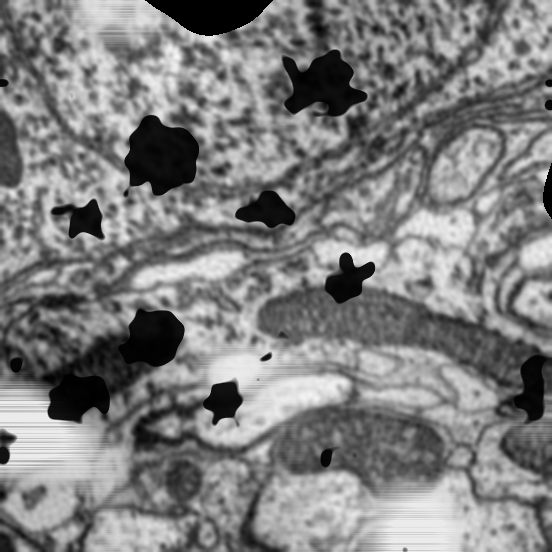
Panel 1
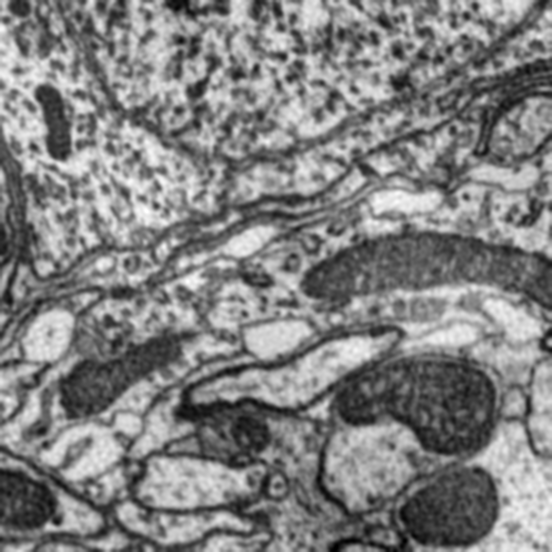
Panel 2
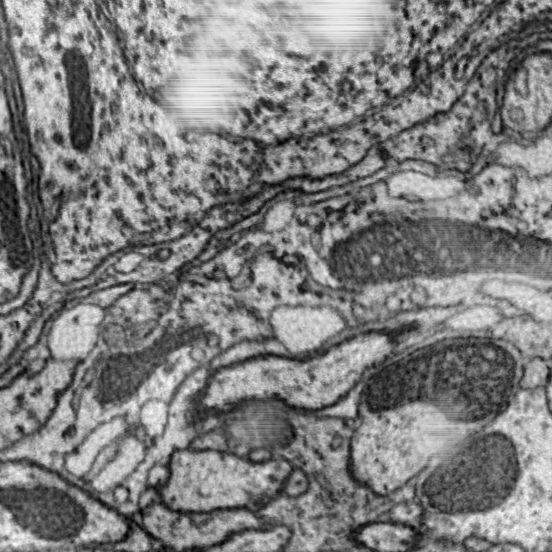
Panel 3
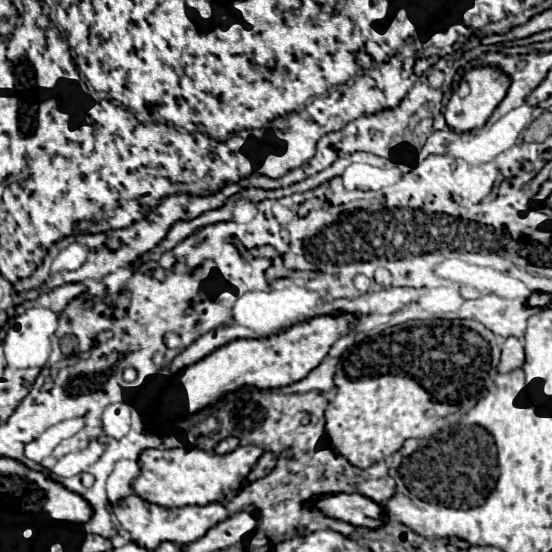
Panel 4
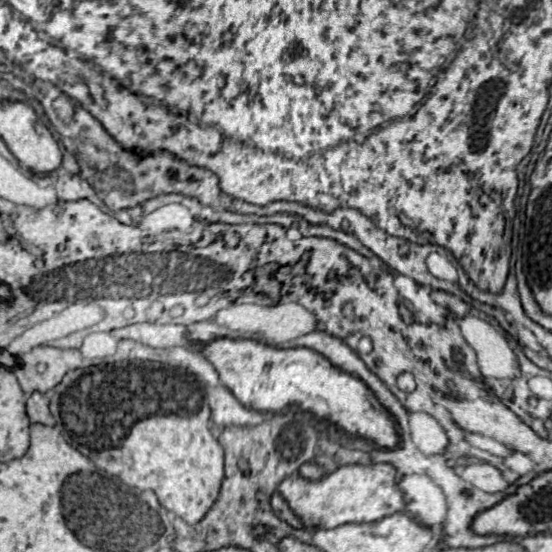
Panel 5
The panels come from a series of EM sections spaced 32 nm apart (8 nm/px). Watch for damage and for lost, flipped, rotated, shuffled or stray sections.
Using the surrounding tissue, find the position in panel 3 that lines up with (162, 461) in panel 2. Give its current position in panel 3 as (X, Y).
(185, 456)

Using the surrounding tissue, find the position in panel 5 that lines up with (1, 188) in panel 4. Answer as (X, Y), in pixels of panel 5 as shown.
(498, 199)

